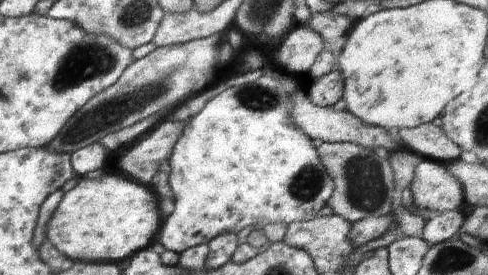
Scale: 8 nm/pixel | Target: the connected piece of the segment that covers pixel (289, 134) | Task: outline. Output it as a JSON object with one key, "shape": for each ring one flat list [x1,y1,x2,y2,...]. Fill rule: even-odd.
{"shape":[[270,66,269,69,256,79,251,84,244,84,238,87,231,87,221,91,219,95,215,95,213,99,207,101,207,104,197,113,195,116,190,117,189,121,185,124,185,129,179,137,179,141,173,146,173,153,168,159,168,163,171,166,170,174,168,174,168,181,173,191,173,199,175,199,175,205,173,213,168,215,164,220,160,232,157,235,157,240,165,247,166,250,173,251,173,253,180,254,186,249,197,247,202,243,209,243,214,237,219,237,223,233,235,233,237,235,239,231,246,227,253,225,268,225,269,223,301,223,301,221,307,221,315,219,318,216,319,211,325,207,328,199,334,190,333,179,329,177,325,165,321,163,317,153,316,143,313,142,311,137,307,137,291,119,291,109,293,109,293,98,284,89,284,82,300,83,301,85,307,85,307,78,296,78,292,74,284,71,283,69]]}

